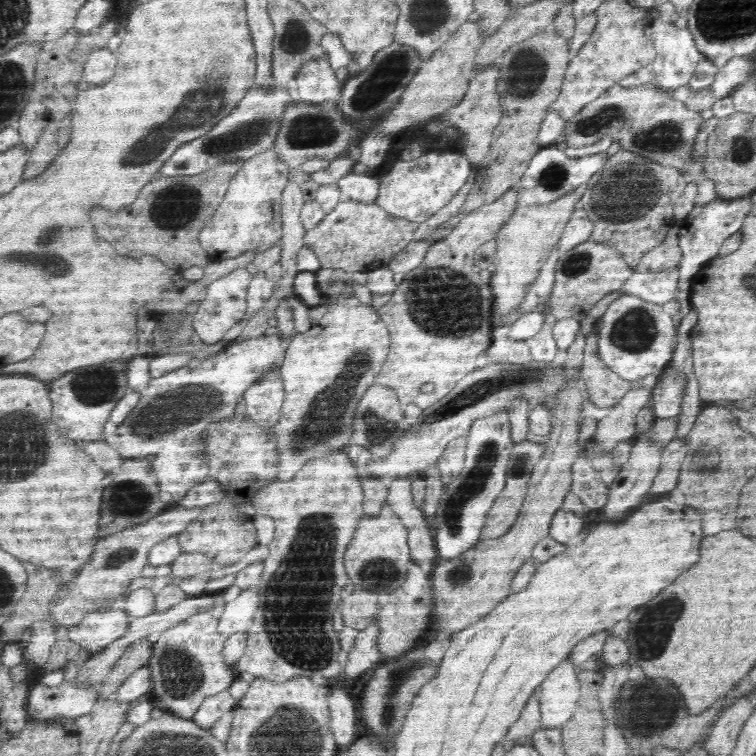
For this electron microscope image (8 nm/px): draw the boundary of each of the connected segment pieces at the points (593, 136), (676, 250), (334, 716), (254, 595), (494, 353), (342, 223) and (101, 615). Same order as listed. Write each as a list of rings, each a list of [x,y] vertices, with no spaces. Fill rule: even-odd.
[[[643,84],[632,88],[614,85],[600,100],[586,104],[576,116],[566,120],[562,134],[566,136],[567,146],[582,148],[609,136],[620,144],[621,150],[633,152],[650,162],[677,168],[689,181],[698,186],[694,207],[705,205],[719,198],[714,181],[706,177],[704,163],[692,161],[692,146],[696,144],[696,134],[700,132],[703,119],[700,112],[686,108],[683,100],[676,99],[673,91],[662,91],[656,85]]]
[[[679,224],[672,226],[662,244],[653,248],[641,258],[640,263],[636,266],[637,272],[665,272],[679,267],[683,255],[678,242],[679,227]]]
[[[333,685],[327,699],[331,716],[329,727],[338,742],[338,750],[343,750],[352,745],[361,733],[361,730],[356,730],[356,708],[350,694],[342,687]]]
[[[254,588],[242,590],[242,594],[234,602],[226,604],[218,630],[222,630],[224,636],[248,630],[248,624],[244,622],[250,622],[254,618],[256,608],[258,608],[258,592]],[[232,622],[238,622],[238,624],[232,624]]]
[[[500,325],[493,327],[492,343],[484,357],[484,366],[494,366],[494,364],[530,364],[536,362],[532,360],[532,352],[526,340],[514,340],[510,338],[510,328],[512,325]]]
[[[350,200],[338,202],[336,208],[314,228],[307,230],[304,244],[312,247],[322,267],[341,269],[346,273],[365,272],[385,267],[413,240],[418,222],[392,216],[374,203]]]
[[[101,609],[88,612],[80,626],[70,628],[70,640],[84,646],[92,654],[102,651],[114,640],[122,638],[128,628],[128,614],[124,610]]]

